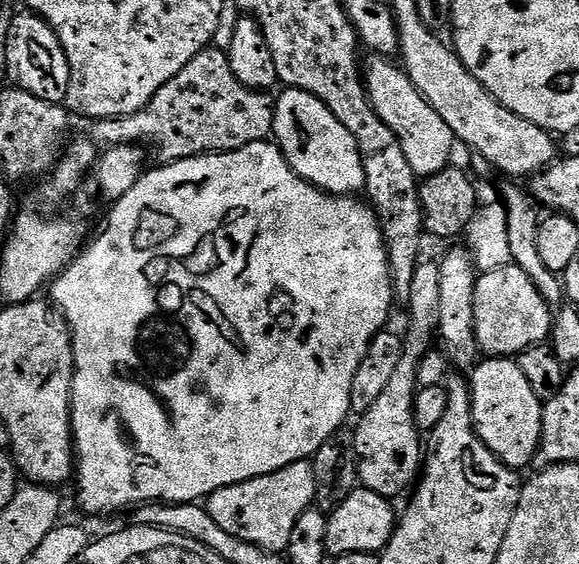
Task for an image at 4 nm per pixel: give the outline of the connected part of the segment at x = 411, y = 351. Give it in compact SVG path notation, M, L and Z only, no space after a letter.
M420 260L419 266L413 271L413 283L409 287L409 299L405 302L405 309L411 316L411 326L407 333L402 334L403 350L401 360L396 368L390 383L385 386L385 392L369 407L369 411L358 418L359 429L354 430L355 450L359 456L359 480L362 488L373 491L377 495L388 499L395 499L398 493L403 493L407 488L412 488L413 482L421 473L421 430L415 425L415 395L419 380L417 367L421 359L436 344L441 319L441 271L439 261Z

